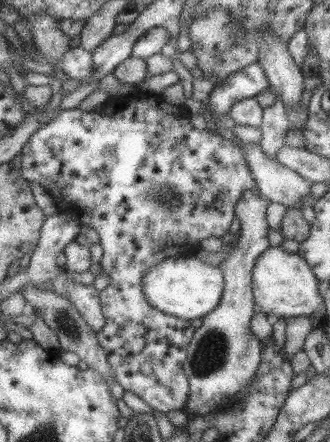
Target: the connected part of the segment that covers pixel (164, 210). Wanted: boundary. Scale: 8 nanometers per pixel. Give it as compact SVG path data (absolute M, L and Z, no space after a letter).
M150 95L144 99L130 99L122 105L114 107L112 101L106 101L102 108L94 112L84 112L80 107L60 110L50 121L42 124L22 146L19 155L21 156L20 173L28 183L36 182L42 186L45 191L53 198L58 212L68 214L74 218L80 225L84 224L93 229L98 234L99 245L102 248L102 257L99 266L102 272L110 278L109 284L98 292L99 304L104 318L104 325L96 333L98 345L106 354L107 362L111 365L112 371L116 377L116 382L124 390L136 394L142 401L145 401L152 410L174 411L183 410L187 401L189 387L188 380L183 372L183 361L187 343L190 341L194 328L190 326L188 320L162 313L148 305L143 297L141 290L140 276L151 266L159 261L172 256L192 256L198 251L199 243L208 238L220 238L229 231L228 226L234 218L233 207L237 197L245 189L256 189L255 180L251 177L248 170L245 157L241 148L219 136L216 132L210 132L207 129L198 130L190 124L190 112L183 106L174 106L165 103L159 96Z

